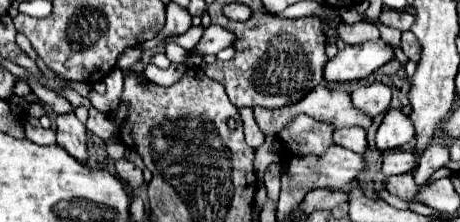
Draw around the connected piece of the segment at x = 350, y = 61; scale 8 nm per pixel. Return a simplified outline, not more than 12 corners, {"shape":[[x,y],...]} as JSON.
{"shape":[[385,39],[343,47],[325,81],[365,79],[395,57]]}

